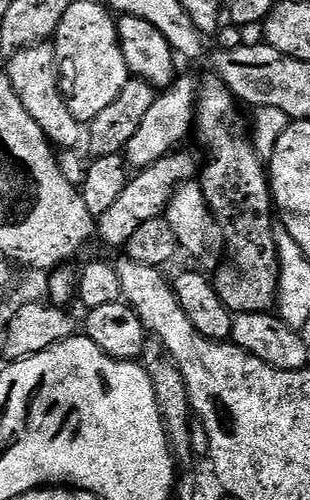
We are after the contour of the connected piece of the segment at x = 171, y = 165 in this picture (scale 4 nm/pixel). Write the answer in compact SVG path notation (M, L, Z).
M171 152L165 158L156 160L150 166L143 167L137 171L138 174L129 179L124 188L124 192L104 212L96 219L96 234L106 246L125 247L127 242L132 240L136 228L140 224L148 224L148 220L161 218L165 215L166 208L170 204L170 198L174 195L174 190L183 182L191 181L199 173L200 162L190 154L178 154Z

